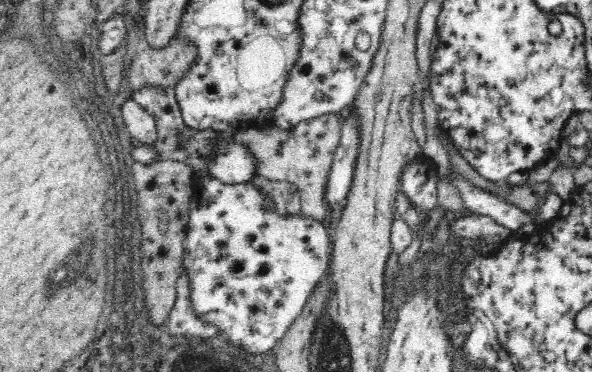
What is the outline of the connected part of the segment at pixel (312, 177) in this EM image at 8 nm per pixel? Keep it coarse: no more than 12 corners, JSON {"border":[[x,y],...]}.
{"border":[[340,114],[233,134],[261,175],[296,183],[321,221]]}

